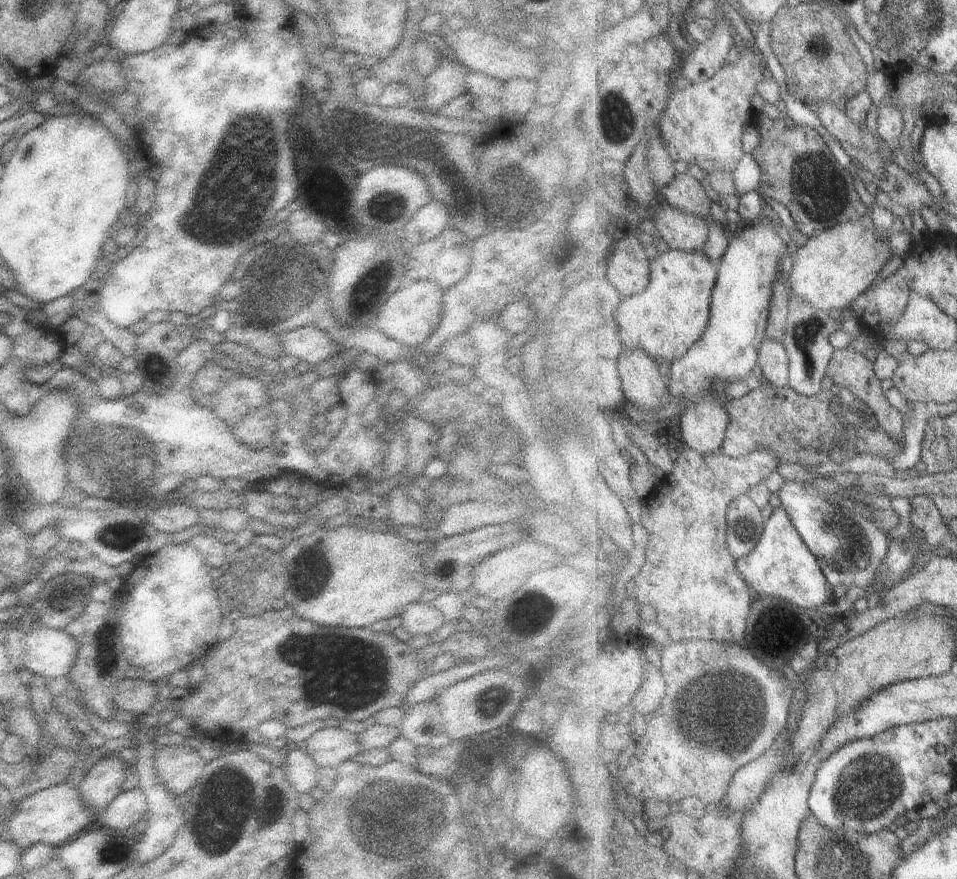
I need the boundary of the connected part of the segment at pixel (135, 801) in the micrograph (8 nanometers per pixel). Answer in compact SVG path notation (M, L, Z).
M138 786L118 794L99 821L114 830L127 830L130 826L135 827L147 815L148 809L147 796Z

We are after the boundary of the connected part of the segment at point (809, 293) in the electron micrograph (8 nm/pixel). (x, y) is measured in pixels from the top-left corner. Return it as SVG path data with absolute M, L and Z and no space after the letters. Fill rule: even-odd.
M850 220L811 237L806 246L799 248L796 254L797 260L794 261L788 281L792 295L800 294L812 306L825 311L834 310L834 308L843 310L852 306L852 302L867 293L877 283L876 278L882 272L882 268L884 269L888 260L896 255L891 248L889 238L878 239L876 229L877 226L874 224L866 227L860 221Z

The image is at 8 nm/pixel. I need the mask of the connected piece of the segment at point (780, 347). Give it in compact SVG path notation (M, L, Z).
M768 336L760 349L759 365L768 382L779 387L789 386L792 360L783 342Z

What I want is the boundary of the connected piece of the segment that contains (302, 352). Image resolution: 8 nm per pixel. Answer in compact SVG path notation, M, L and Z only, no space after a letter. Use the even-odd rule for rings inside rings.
M316 326L295 328L282 334L280 342L283 356L294 356L308 362L312 368L326 365L338 348L338 343Z

